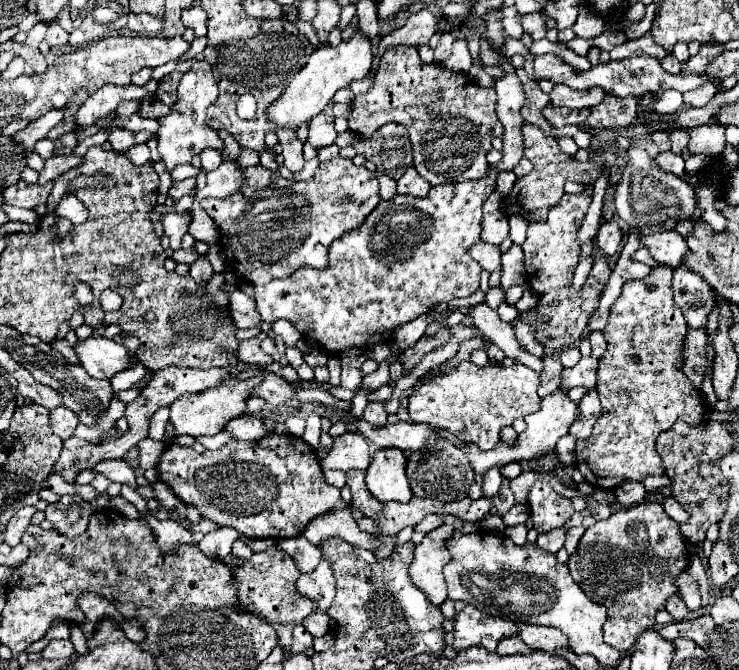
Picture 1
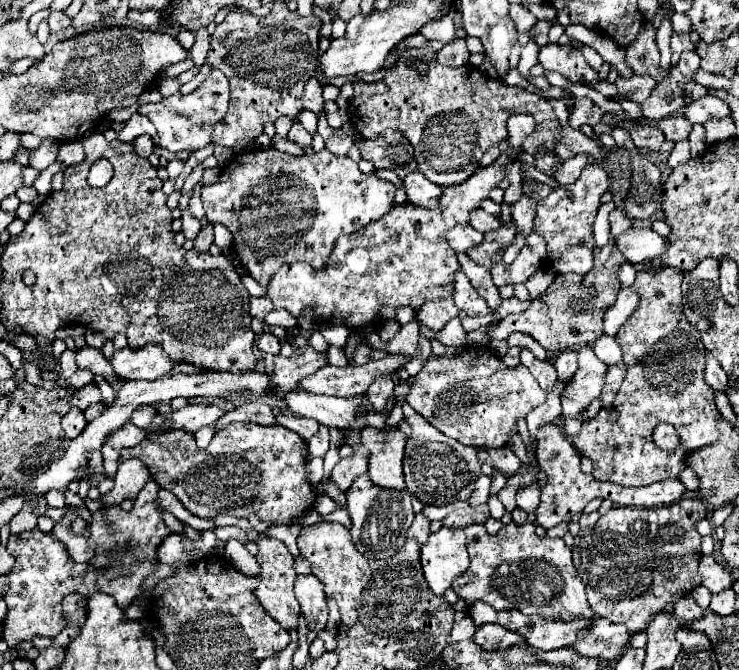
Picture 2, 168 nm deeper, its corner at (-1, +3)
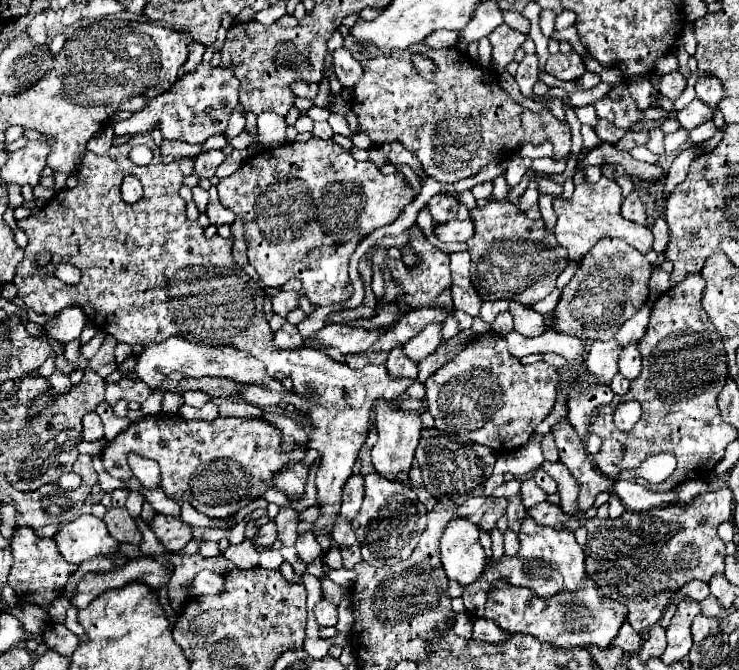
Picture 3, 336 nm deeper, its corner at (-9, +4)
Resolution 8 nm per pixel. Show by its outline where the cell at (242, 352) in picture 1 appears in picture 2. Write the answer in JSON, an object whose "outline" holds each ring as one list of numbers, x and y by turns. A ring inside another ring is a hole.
{"outline":[[264,333,258,341,258,347,264,351,264,353,272,353,272,355,278,355,280,353,280,339,272,333]]}

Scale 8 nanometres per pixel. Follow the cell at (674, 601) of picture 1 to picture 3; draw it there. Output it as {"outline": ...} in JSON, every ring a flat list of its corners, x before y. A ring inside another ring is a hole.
{"outline":[[712,594,700,602,700,608,702,608,702,612,700,612,702,616,718,616,718,614,722,614,722,606,718,604,718,600]]}

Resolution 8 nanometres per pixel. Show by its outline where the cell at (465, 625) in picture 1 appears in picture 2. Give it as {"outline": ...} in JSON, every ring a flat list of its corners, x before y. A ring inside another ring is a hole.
{"outline":[[476,601,470,607,470,615,474,619,474,625,486,625,486,621,502,625,508,631,514,631,518,635,524,637,524,641,536,649,542,651,550,651,550,649,560,649,560,647,568,647,574,645,576,641,580,641,582,637,586,637,586,633,590,633,590,625,594,623,594,619,574,619,574,621,562,621,562,619,544,619,544,617,528,617,516,609,506,609,506,611,498,611,492,605,486,605,482,601]]}

